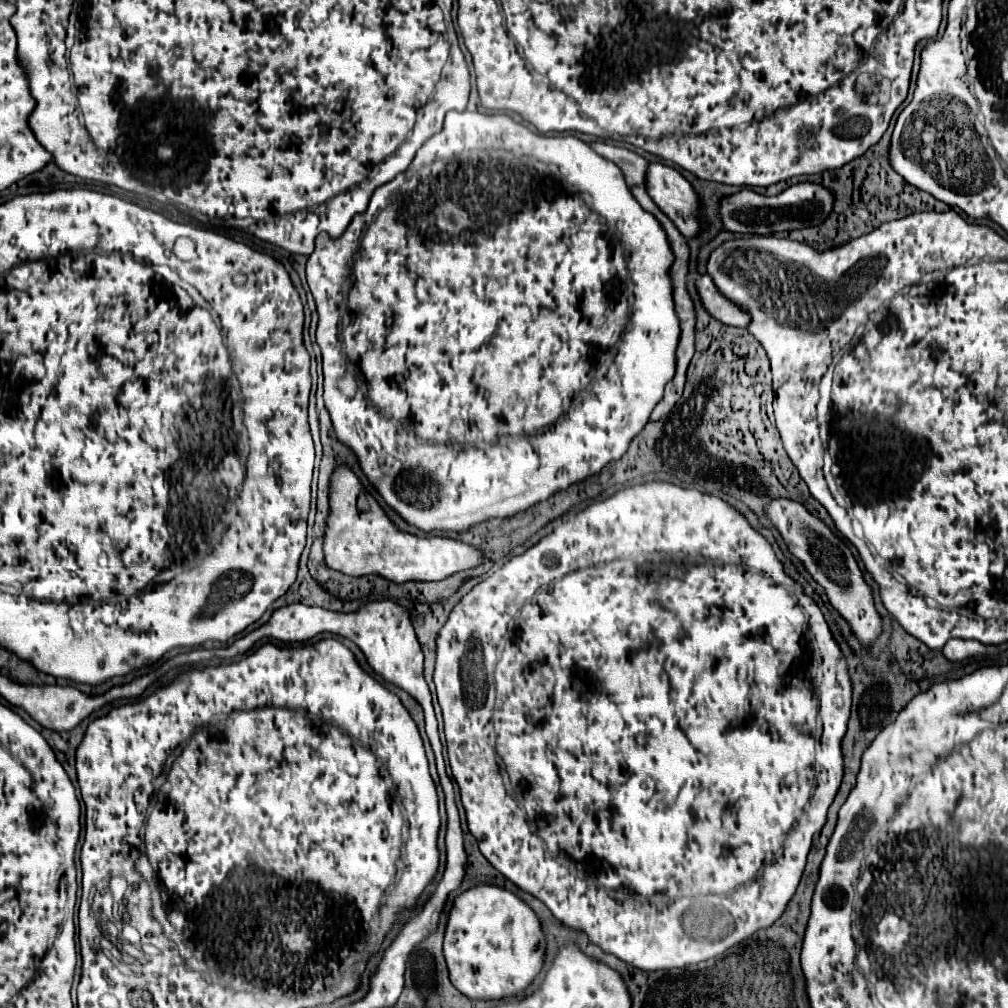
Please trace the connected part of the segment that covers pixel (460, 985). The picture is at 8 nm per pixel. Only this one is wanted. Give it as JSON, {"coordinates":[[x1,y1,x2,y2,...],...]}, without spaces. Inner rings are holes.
{"coordinates":[[474,886,462,892,450,910,444,956,450,982,468,998,500,1000,524,992,540,974,546,938,536,912,516,894,498,886]]}

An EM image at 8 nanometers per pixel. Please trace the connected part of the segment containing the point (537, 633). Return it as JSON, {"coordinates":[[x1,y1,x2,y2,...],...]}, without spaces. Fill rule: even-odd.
{"coordinates":[[646,482,618,490,614,496,590,504,568,522,556,526,538,544,520,556,512,556,486,580,478,582,452,608,446,624,440,628,436,654,434,684,444,714,448,758,460,786,468,828,484,858,520,890,542,900,562,924,586,932,592,944,634,968,668,970,716,958,780,918,802,878,812,836,822,830,844,776,840,744,848,730,852,684,848,662,822,610,784,572,772,544,750,526,736,506,718,496,680,488,672,482],[820,694,824,694,824,726,820,738,822,754,816,756],[700,920,702,930,692,930,694,922]]}

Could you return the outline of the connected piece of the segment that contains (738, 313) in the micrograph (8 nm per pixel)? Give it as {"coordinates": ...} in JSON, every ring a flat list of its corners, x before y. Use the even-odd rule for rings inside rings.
{"coordinates":[[702,276,698,282,698,292,700,292,700,298,704,302,704,308,716,318,720,320,722,324,728,324,728,326,738,326,738,328,746,328,750,324,750,314,734,304,732,300,728,300,718,288,716,284,712,282,710,276]]}

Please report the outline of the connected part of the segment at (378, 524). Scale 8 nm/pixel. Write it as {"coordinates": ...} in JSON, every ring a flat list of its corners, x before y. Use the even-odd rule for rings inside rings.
{"coordinates":[[340,466,338,472,334,472,330,488,330,516,324,536,324,558,330,568,338,568,348,576,380,574,394,582,408,582,440,580,458,570,472,568,482,560,482,552,476,546,440,536,418,538,398,530,348,466]]}

